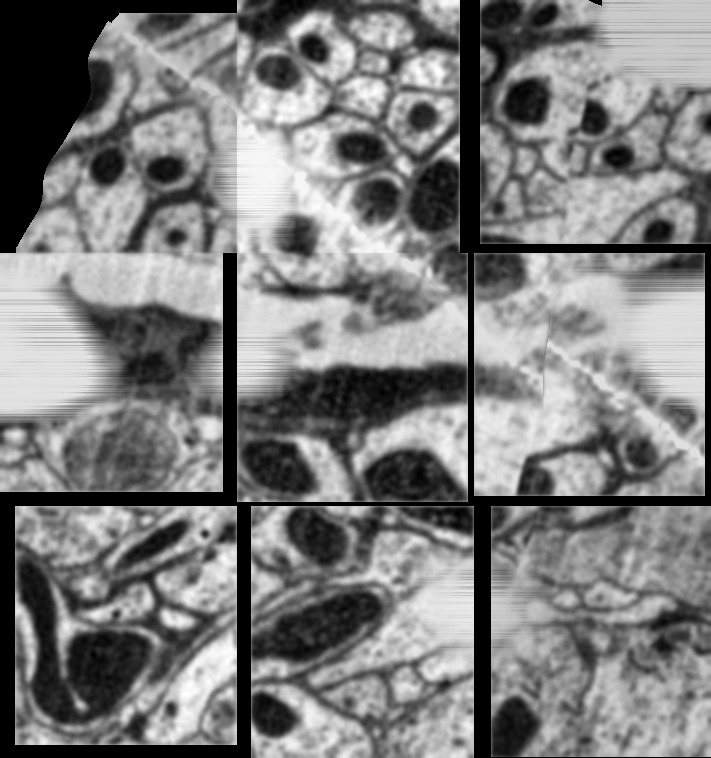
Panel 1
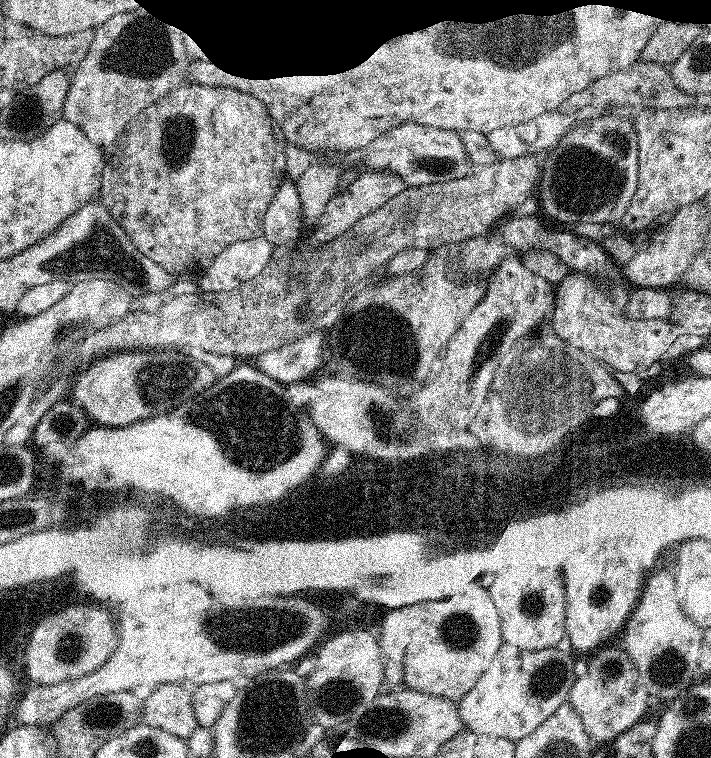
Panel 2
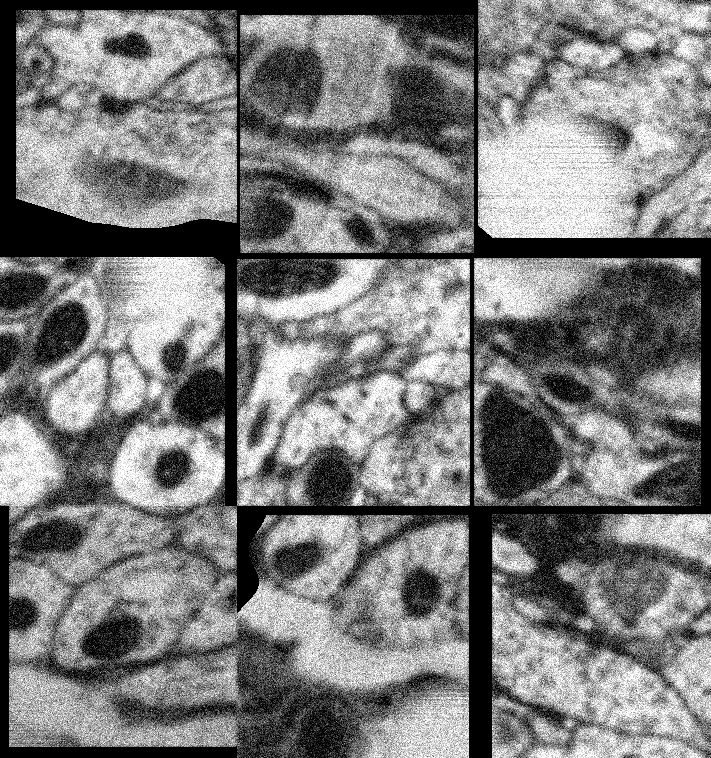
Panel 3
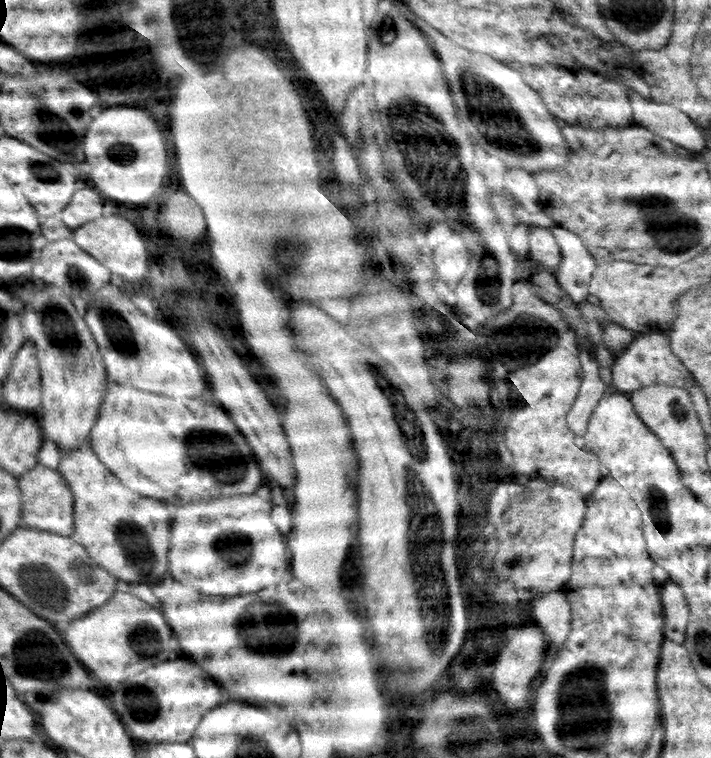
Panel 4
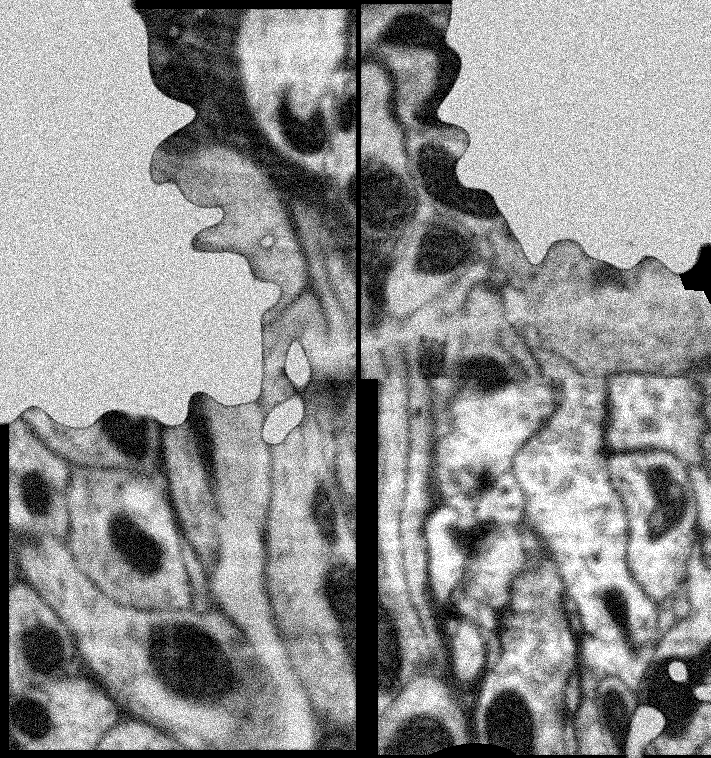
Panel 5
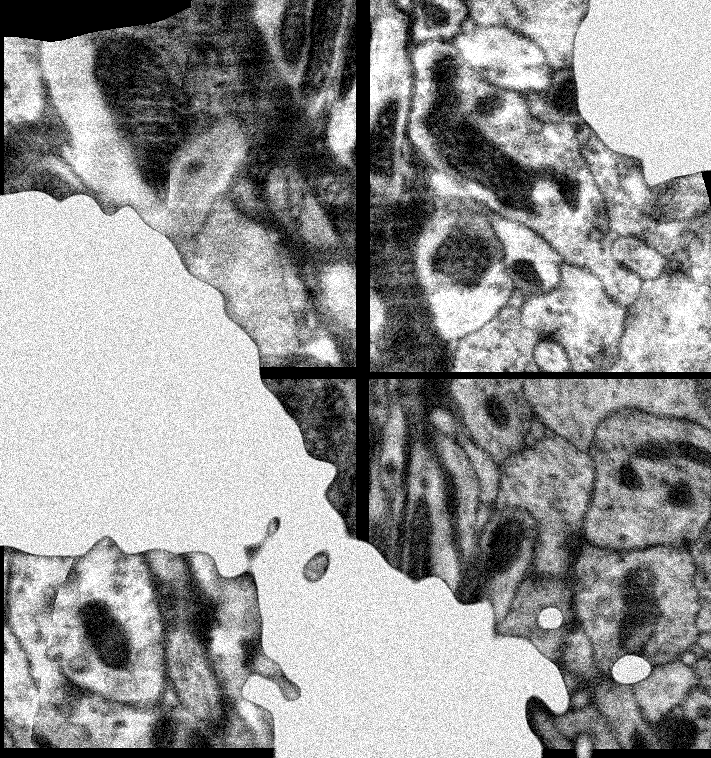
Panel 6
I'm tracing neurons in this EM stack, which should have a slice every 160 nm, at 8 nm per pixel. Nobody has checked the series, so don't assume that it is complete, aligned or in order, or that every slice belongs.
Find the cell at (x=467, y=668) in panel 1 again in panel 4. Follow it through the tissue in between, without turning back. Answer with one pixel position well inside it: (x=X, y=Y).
(x=573, y=276)

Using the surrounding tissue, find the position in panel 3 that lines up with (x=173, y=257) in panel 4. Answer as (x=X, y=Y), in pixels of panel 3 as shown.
(x=49, y=464)

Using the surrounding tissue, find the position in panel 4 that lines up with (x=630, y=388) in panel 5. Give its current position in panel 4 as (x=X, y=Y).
(x=653, y=347)

